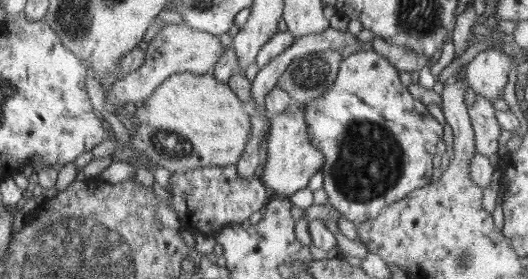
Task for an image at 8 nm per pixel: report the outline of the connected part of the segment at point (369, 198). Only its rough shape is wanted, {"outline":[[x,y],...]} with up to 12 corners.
{"outline":[[374,50],[304,105],[322,190],[358,225],[426,186],[442,138]]}

